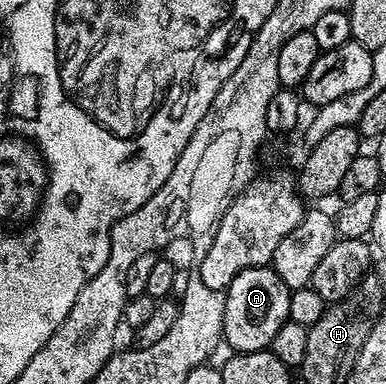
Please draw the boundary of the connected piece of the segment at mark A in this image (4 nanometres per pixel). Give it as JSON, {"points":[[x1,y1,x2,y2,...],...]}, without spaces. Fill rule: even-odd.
{"points":[[270,265,248,267,232,279,232,283,224,290,224,319,222,320,222,336,225,344,231,345,234,353,255,353,261,349,269,350,272,339,276,339,276,331,289,318,288,303,292,290,276,275]]}

